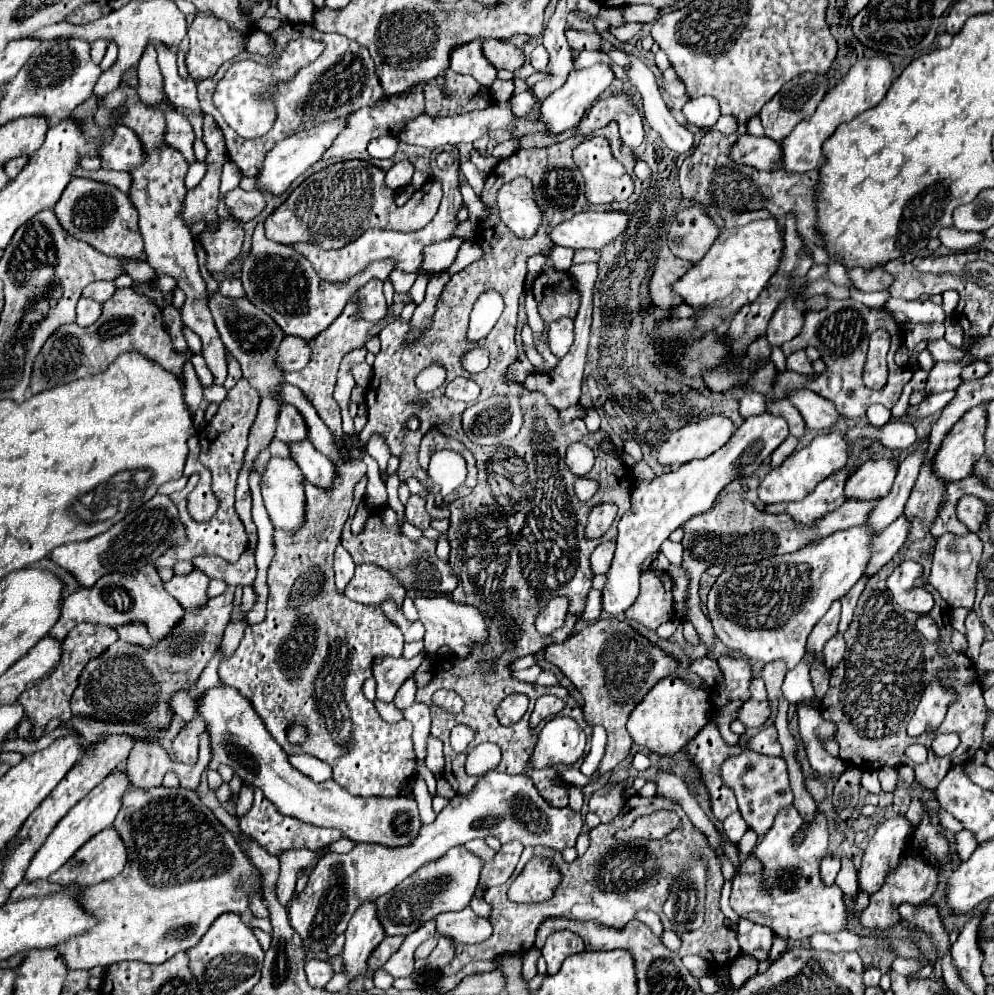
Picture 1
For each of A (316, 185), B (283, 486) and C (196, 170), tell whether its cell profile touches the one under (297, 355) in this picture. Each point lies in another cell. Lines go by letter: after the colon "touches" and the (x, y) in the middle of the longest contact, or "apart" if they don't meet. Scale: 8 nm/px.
A: apart
B: apart
C: apart

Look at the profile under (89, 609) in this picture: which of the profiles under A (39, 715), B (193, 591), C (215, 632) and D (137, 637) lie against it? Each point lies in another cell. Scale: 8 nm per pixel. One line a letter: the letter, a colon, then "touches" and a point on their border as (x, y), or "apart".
A: touches (88, 623)
B: touches (173, 597)
C: touches (172, 631)
D: touches (140, 624)

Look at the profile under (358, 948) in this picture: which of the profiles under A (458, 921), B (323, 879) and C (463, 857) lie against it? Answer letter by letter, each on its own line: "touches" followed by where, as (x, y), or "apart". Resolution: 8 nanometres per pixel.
A: apart
B: touches (356, 909)
C: touches (379, 919)

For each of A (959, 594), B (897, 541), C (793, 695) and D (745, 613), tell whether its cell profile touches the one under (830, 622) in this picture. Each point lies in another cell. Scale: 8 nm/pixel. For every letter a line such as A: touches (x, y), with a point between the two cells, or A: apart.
A: apart
B: apart
C: touches (807, 661)
D: touches (816, 623)

